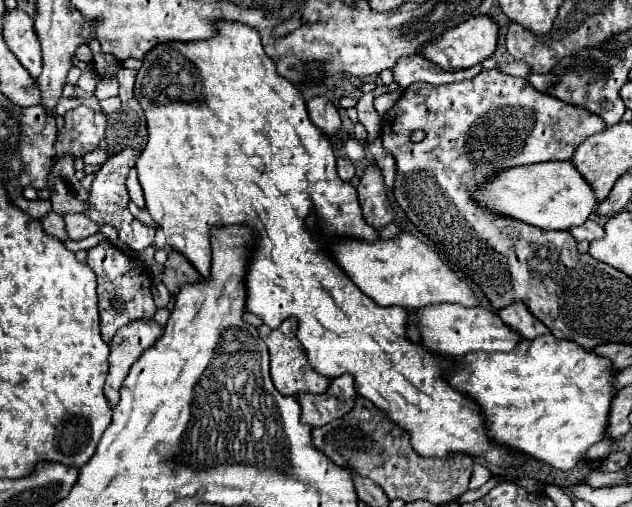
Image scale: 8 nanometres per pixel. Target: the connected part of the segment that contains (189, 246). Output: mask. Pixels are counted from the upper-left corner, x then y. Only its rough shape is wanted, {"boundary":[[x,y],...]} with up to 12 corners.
{"boundary":[[258,31],[158,43],[136,159],[166,243],[258,243],[246,307],[422,455],[498,467],[478,405],[322,237],[378,239]]}

